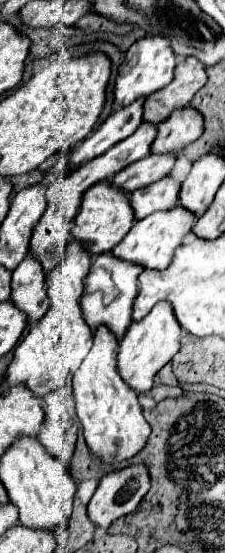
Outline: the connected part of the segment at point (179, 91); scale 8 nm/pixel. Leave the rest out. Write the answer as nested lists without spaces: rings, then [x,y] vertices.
[[[182,58],[176,64],[174,80],[164,90],[160,90],[160,94],[152,94],[152,98],[146,98],[142,122],[160,124],[170,118],[174,110],[186,108],[194,94],[204,86],[204,82],[204,64],[196,62],[196,58]]]

